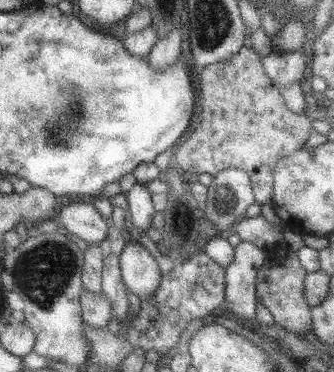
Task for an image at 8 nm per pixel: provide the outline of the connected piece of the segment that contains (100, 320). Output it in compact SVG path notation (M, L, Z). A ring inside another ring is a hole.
M81 286L79 294L81 319L87 327L104 328L110 323L111 304L105 298L105 292L89 292Z

